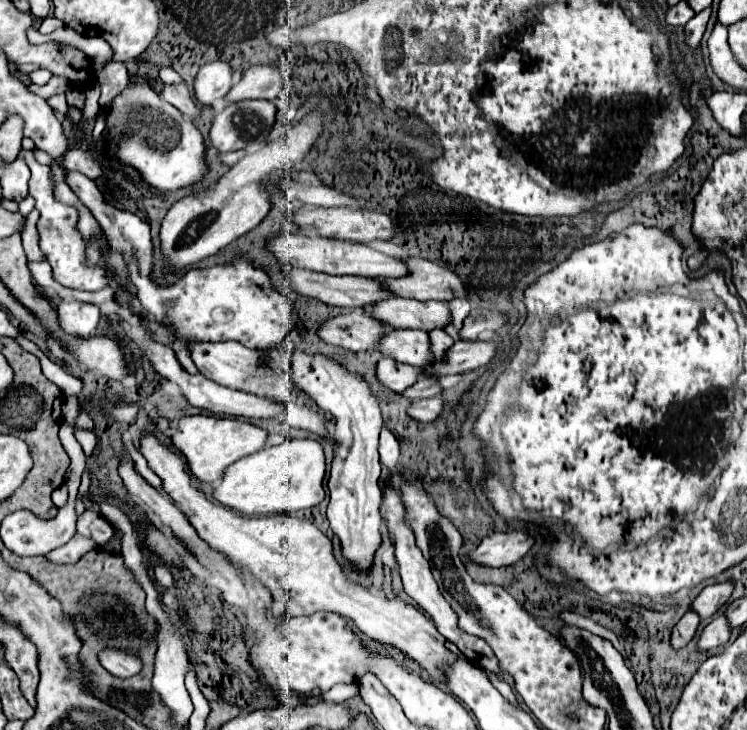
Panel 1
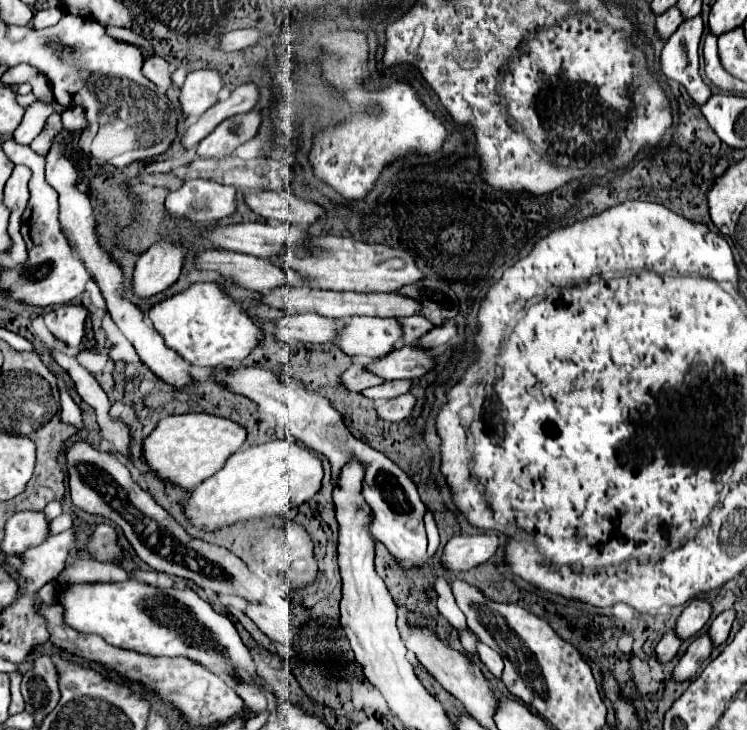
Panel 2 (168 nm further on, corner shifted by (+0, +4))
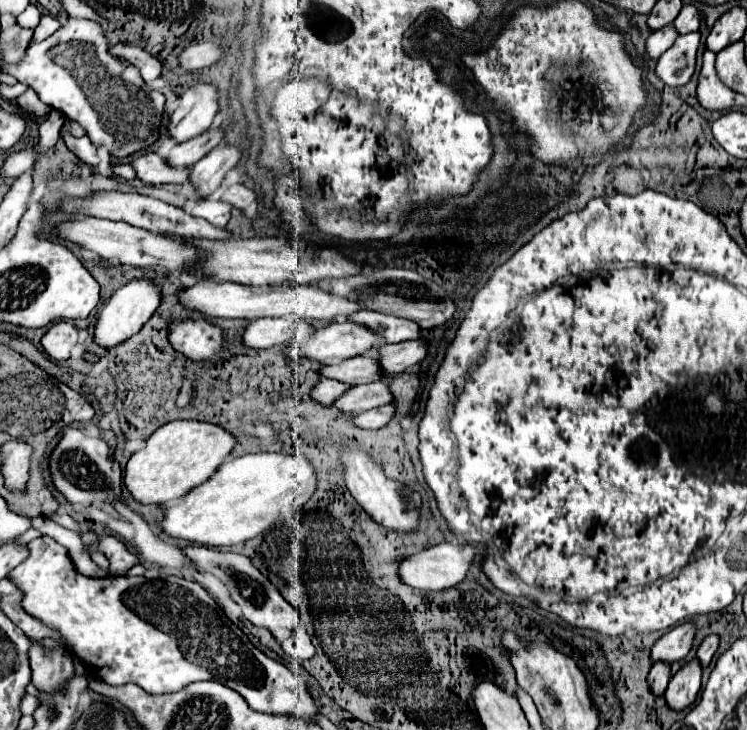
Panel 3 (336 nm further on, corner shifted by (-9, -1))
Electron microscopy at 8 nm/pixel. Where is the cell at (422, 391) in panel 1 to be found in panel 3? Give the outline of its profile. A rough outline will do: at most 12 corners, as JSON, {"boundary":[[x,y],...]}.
{"boundary":[[385,383],[351,387],[333,403],[341,413],[361,413],[393,403]]}

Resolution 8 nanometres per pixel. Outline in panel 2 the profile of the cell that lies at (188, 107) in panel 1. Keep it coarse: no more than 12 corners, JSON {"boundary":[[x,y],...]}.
{"boundary":[[146,56],[142,74],[160,92],[170,86],[168,62],[160,56]]}

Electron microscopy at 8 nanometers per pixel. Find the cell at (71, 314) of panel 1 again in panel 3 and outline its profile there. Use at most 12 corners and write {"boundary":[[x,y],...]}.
{"boundary":[[71,321],[49,327],[43,351],[57,363],[67,361],[79,341]]}

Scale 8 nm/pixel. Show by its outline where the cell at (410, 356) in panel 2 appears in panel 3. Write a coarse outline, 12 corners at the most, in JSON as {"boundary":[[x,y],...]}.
{"boundary":[[375,357],[325,365],[321,377],[361,385],[381,381]]}

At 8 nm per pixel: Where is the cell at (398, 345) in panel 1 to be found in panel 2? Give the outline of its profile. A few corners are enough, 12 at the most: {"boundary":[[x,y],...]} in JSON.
{"boundary":[[350,316],[336,334],[348,356],[384,356],[402,342],[396,318]]}

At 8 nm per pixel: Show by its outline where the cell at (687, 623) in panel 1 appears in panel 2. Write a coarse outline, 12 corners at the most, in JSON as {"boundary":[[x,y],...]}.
{"boundary":[[666,632],[656,646],[658,662],[670,662],[680,648],[680,638]]}

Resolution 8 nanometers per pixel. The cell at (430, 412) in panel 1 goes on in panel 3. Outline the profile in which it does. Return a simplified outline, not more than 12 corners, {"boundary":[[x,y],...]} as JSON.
{"boundary":[[395,405],[355,415],[363,429],[381,429],[395,415]]}

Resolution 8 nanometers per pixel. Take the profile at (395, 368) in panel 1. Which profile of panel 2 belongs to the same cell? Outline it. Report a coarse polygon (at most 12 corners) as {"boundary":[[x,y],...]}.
{"boundary":[[358,360],[340,376],[340,386],[362,392],[382,384],[376,376],[364,374],[364,362]]}

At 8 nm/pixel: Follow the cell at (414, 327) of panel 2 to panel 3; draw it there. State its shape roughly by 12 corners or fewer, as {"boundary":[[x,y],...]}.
{"boundary":[[361,311],[349,317],[367,325],[387,343],[419,339],[421,327],[409,319]]}

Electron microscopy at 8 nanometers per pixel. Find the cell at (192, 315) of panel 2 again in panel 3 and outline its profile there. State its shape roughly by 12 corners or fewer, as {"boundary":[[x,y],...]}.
{"boundary":[[205,317],[175,319],[169,343],[193,361],[211,361],[225,331]]}

